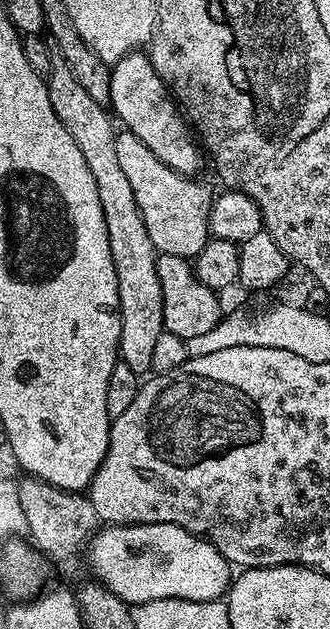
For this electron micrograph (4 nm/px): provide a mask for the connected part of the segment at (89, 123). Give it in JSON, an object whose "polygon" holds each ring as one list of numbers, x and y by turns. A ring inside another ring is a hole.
{"polygon":[[56,53,51,54,51,71,46,79,46,88,52,109,56,109,60,121,68,133,72,133,76,145,80,145,80,151,92,169,92,177,96,177,100,207,104,209,104,223,108,225,112,259,118,274,118,312,122,318,118,353,128,369,135,371,139,377,145,376,152,365,156,340,164,330,164,297,160,293,160,277,156,273,159,252,154,250,148,229,144,229,144,217,136,205,132,184,116,157,115,120,103,104,92,101,92,96,80,85,80,81,76,81,72,69,68,69,68,61]]}

